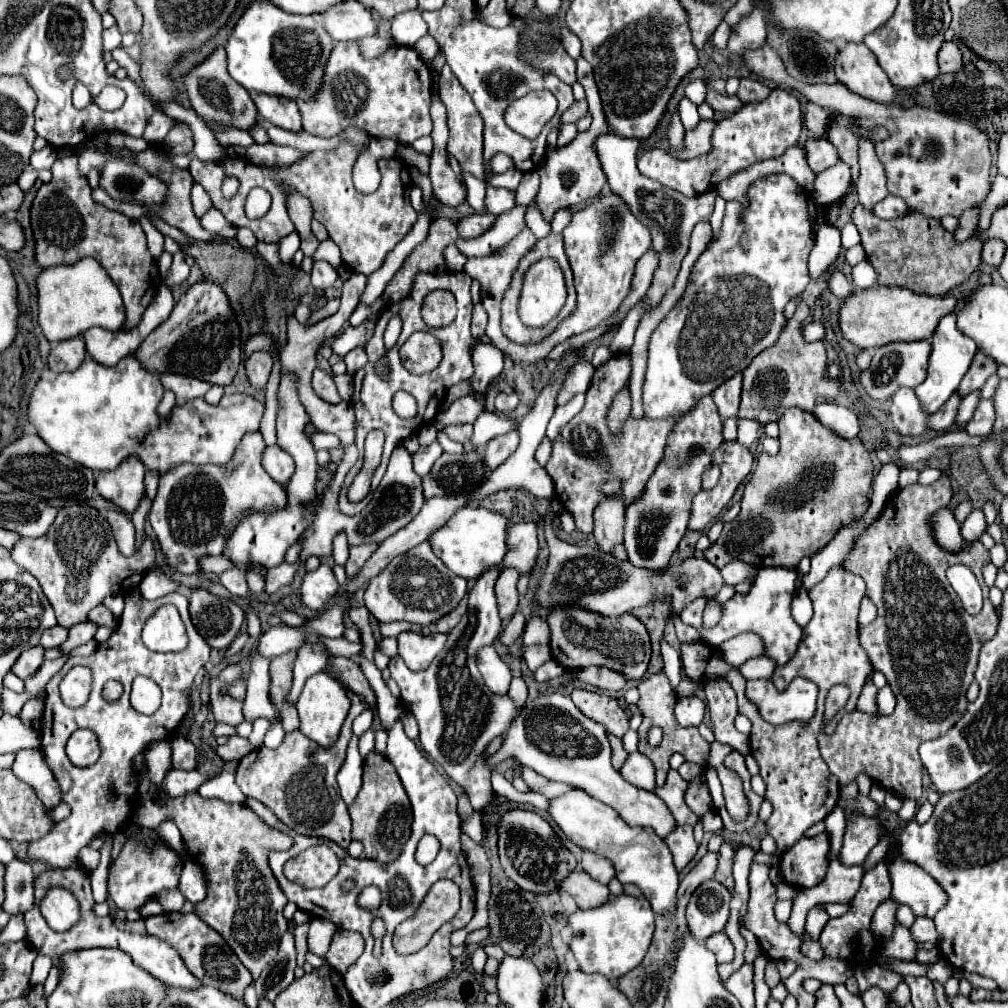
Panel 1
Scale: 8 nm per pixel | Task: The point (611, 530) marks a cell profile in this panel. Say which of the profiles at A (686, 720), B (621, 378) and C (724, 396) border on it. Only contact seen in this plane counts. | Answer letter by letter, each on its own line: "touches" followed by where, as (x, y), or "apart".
A: apart
B: touches (600, 502)
C: apart

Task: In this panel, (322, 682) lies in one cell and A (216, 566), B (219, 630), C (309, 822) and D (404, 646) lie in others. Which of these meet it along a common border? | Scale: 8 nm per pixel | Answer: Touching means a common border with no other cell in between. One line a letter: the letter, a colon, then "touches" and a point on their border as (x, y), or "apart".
A: apart
B: apart
C: touches (340, 728)
D: apart

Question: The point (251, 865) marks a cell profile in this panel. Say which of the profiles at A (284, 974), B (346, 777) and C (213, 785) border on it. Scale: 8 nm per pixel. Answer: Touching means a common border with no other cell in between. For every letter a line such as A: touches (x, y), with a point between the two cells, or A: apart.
A: touches (272, 958)
B: apart
C: touches (219, 799)

